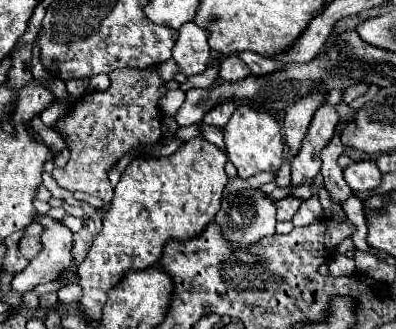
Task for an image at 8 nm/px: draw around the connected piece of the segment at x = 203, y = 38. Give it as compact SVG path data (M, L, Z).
M195 23L183 25L173 47L173 59L179 67L179 73L187 77L203 73L209 63L207 31L199 29Z

